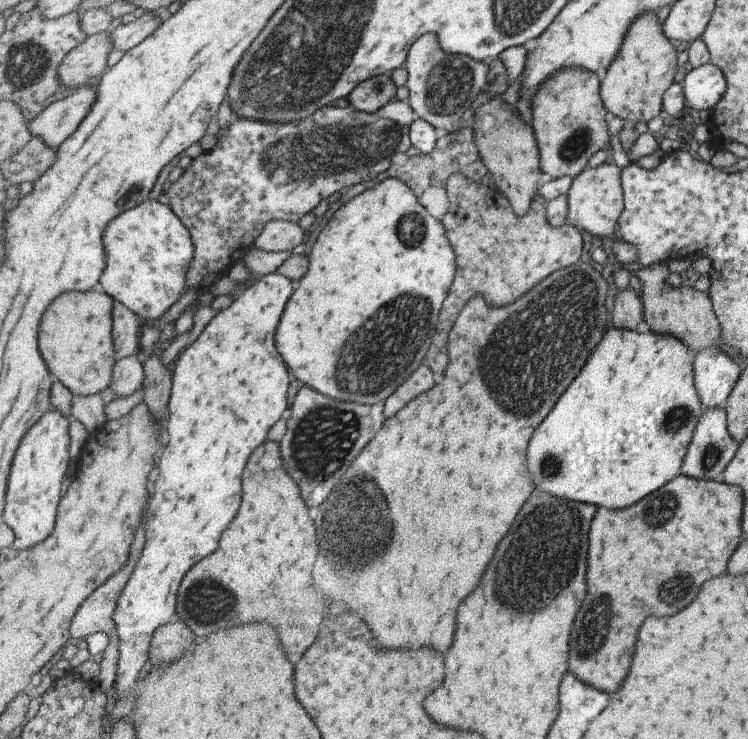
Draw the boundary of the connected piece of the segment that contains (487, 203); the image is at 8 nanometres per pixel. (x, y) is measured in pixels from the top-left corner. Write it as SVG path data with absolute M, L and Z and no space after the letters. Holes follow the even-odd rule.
M461 172L447 180L451 210L443 216L442 223L446 225L447 236L450 237L457 258L457 274L440 314L437 334L433 340L435 348L427 354L427 364L431 364L435 374L445 374L449 366L449 332L473 296L487 296L495 308L509 306L559 268L579 263L585 248L585 240L576 225L555 227L550 224L546 212L548 201L540 193L535 196L530 211L525 216L519 216L504 193L492 181L491 184L493 188L496 187L495 190L481 186L479 182L471 182ZM473 270L475 276L469 278L467 272Z

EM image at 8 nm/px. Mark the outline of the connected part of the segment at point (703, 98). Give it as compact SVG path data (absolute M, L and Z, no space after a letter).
M702 64L687 72L684 90L686 106L698 112L711 111L726 92L725 74L714 64Z

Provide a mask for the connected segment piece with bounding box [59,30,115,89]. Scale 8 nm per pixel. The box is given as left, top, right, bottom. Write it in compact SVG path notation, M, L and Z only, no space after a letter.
M111 30L87 38L77 46L59 68L59 79L70 89L82 87L89 78L108 71L109 54L115 51Z

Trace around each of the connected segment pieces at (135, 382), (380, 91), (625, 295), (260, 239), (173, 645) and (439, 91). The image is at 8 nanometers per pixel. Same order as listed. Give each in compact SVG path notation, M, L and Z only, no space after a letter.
M128 356L114 366L114 382L110 386L115 398L128 397L143 388L146 379L144 362Z
M390 74L374 75L359 84L349 96L349 103L355 110L375 113L395 100L397 86Z
M615 286L615 298L617 298L617 306L615 306L615 326L617 328L631 328L637 330L637 326L641 324L644 318L644 299L639 296L635 290L625 290L619 292Z
M269 222L257 237L255 246L267 252L288 254L296 246L304 243L308 232L296 222Z
M181 618L159 626L154 634L154 642L150 650L152 665L167 664L169 660L181 658L181 654L195 644L195 632Z
M435 32L421 36L411 47L405 67L408 73L405 84L410 94L408 103L421 119L435 128L444 128L449 133L462 130L463 116L469 118L467 110L471 110L475 100L487 89L490 82L489 60L479 62L465 54L446 53L443 46L439 44L439 36Z

